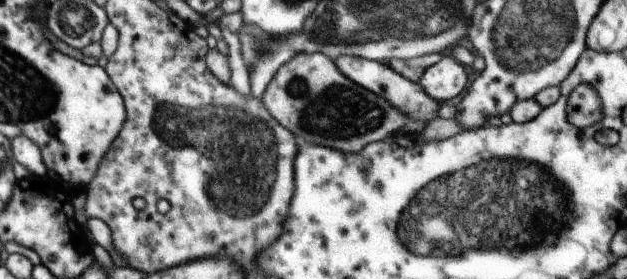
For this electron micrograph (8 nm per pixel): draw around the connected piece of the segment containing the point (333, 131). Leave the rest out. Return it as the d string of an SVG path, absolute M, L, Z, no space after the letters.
M321 52L293 56L293 59L277 70L261 98L269 113L283 127L294 133L300 142L317 143L317 145L339 149L342 152L359 153L369 143L381 141L409 123L409 118L402 111L386 99L373 95L371 91L363 89L352 79L343 75L335 62Z

